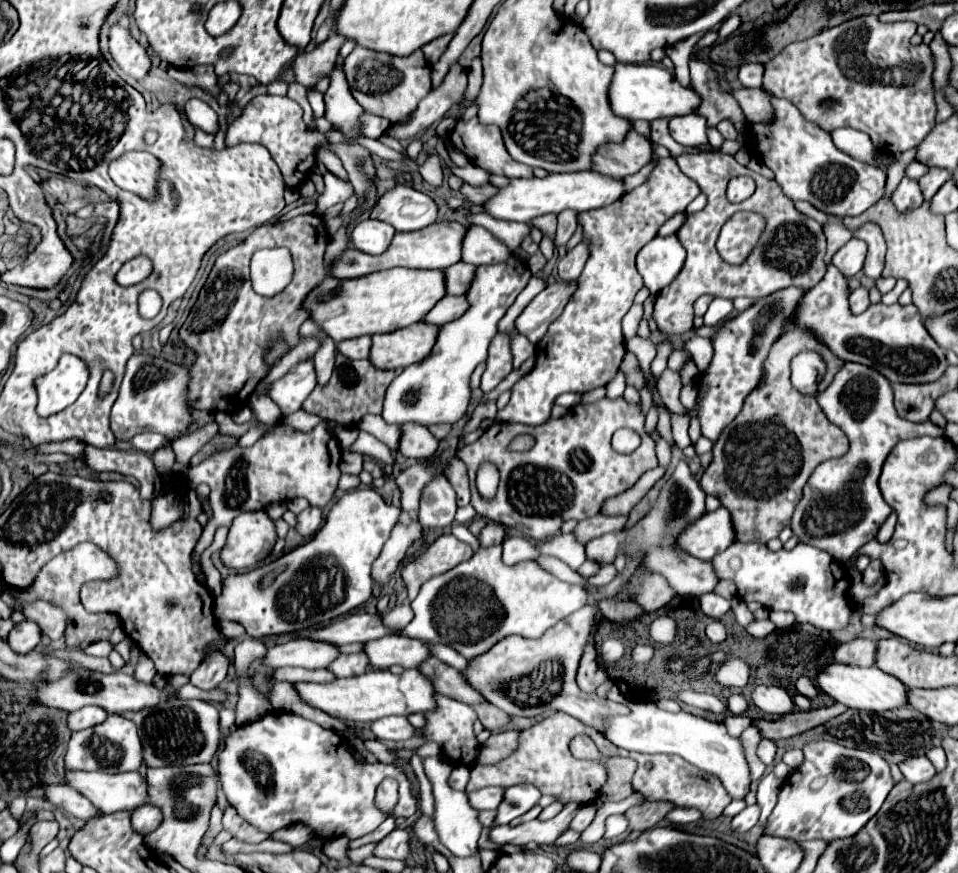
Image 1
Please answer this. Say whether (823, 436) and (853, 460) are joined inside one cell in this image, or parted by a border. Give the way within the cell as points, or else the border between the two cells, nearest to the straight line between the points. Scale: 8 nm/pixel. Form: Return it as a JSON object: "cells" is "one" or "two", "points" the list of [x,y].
{"cells":"two","points":[[810,476],[820,463],[828,459],[841,457],[849,449],[849,439],[845,431],[842,431],[826,417],[826,413],[823,412],[817,398]]}

